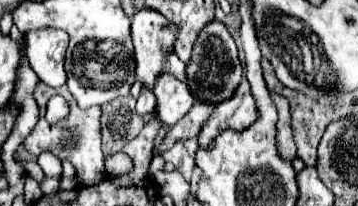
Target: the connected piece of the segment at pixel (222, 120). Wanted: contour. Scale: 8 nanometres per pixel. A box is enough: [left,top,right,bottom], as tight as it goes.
[197,77,257,149]

